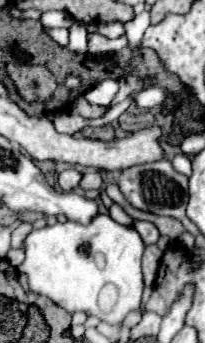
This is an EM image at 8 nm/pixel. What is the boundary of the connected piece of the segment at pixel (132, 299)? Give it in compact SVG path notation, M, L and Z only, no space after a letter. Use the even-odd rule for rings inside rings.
M99 214L91 224L79 224L73 220L57 222L55 226L45 226L41 230L33 230L23 244L27 256L25 262L17 268L27 274L27 282L31 292L43 294L51 298L57 306L67 312L87 312L89 316L99 316L103 322L119 324L127 316L127 312L137 310L143 294L143 272L141 272L141 256L143 256L143 240L137 230L117 224L109 214Z

